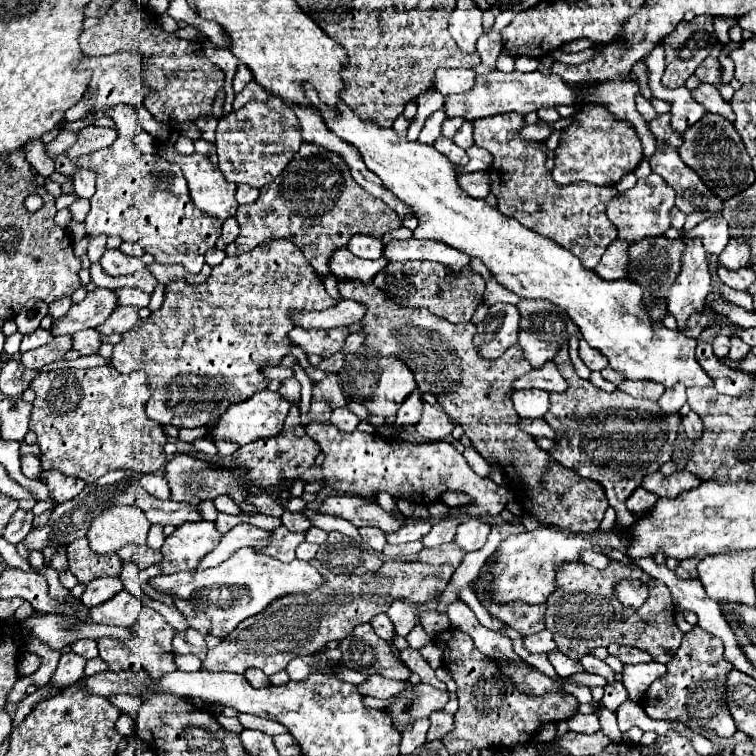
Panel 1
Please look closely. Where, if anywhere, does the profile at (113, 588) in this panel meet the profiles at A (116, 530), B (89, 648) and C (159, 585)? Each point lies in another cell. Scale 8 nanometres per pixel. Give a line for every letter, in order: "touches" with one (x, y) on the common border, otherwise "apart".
A: apart
B: apart
C: apart

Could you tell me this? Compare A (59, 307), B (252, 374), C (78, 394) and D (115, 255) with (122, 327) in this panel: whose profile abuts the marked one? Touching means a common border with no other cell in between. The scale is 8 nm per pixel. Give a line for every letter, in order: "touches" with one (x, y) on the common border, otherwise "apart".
A: apart
B: touches (132, 327)
C: apart
D: apart

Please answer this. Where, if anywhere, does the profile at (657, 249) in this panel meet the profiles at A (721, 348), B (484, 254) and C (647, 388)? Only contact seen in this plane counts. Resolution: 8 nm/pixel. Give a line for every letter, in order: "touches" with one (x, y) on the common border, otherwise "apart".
A: apart
B: touches (634, 282)
C: apart

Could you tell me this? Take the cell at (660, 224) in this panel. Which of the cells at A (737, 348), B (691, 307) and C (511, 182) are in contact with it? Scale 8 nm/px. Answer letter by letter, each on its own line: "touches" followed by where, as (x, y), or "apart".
A: apart
B: apart
C: touches (609, 218)

